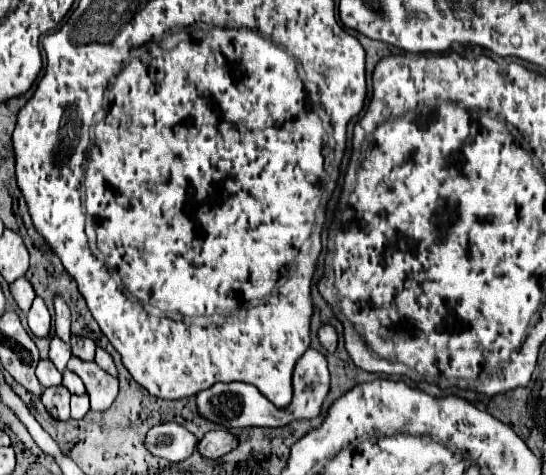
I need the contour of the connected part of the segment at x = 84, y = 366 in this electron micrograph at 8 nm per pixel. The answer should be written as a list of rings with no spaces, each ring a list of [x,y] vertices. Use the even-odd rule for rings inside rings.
[[[72,357],[68,361],[68,369],[74,371],[84,381],[88,389],[92,411],[104,411],[114,403],[118,395],[116,377],[108,375],[106,371],[100,371],[100,367],[94,361],[82,361],[78,357]]]

